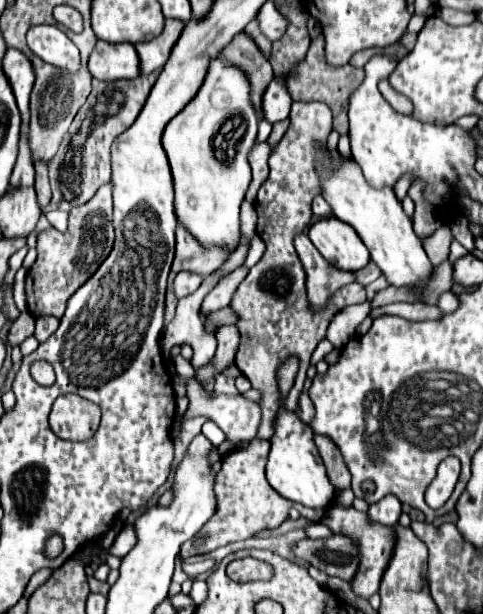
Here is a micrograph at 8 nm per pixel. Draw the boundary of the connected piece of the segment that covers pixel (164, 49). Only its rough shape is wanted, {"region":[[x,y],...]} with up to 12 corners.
{"region":[[166,20],[160,36],[136,44],[140,74],[166,64],[184,22]]}

